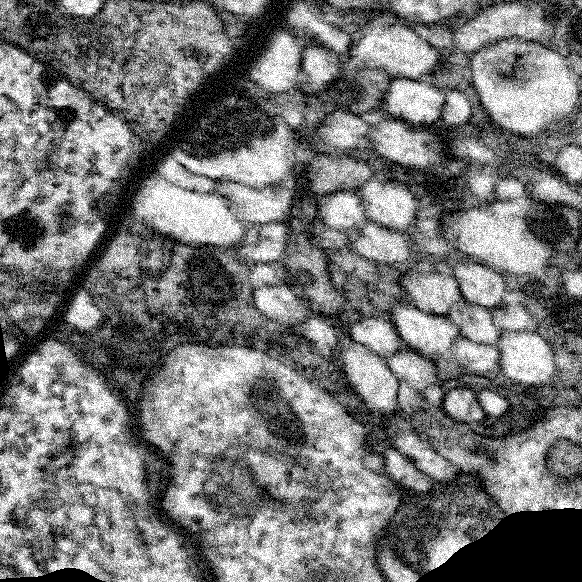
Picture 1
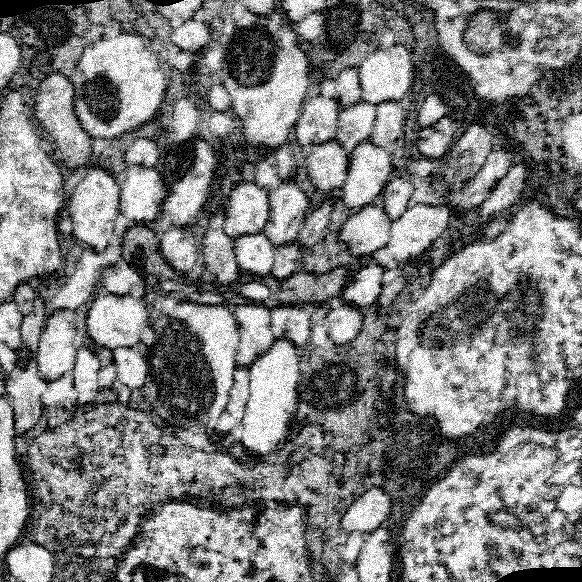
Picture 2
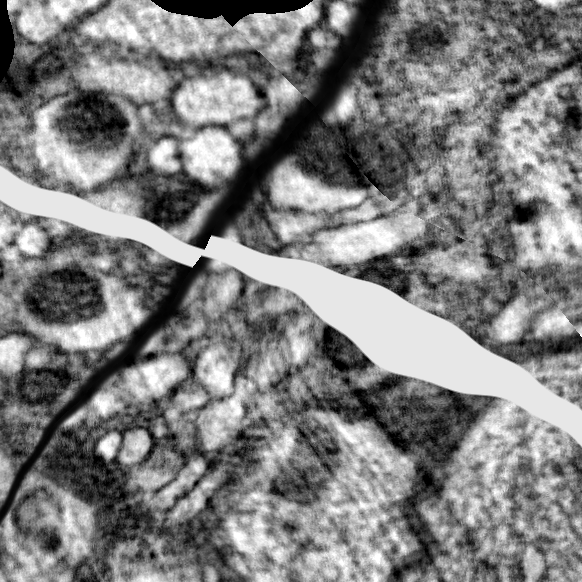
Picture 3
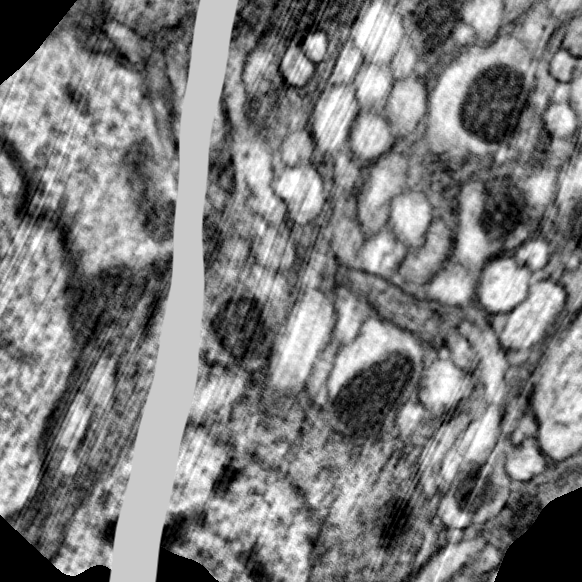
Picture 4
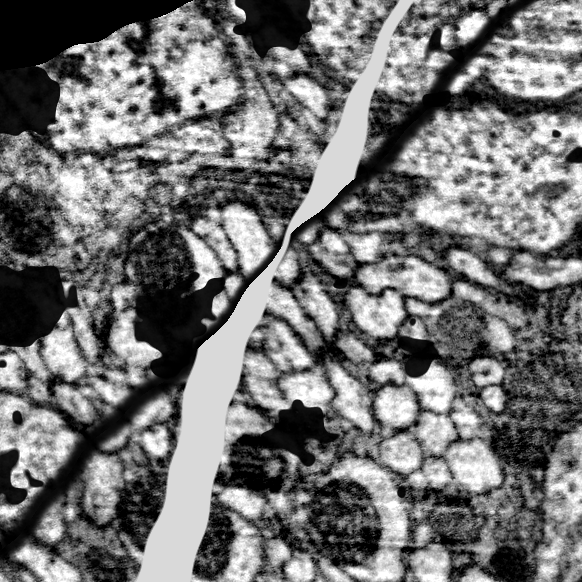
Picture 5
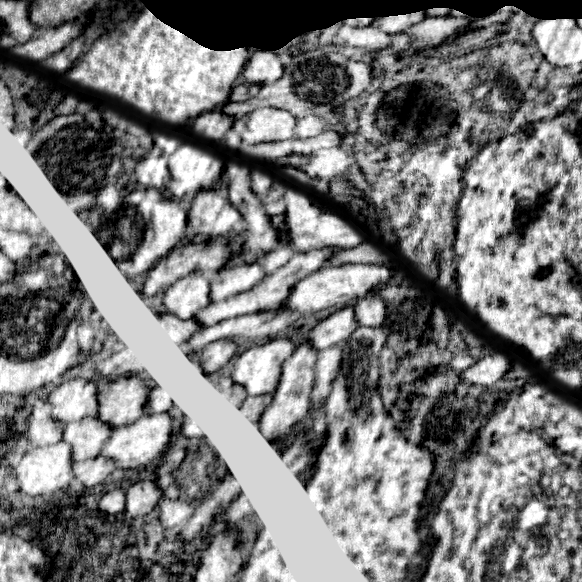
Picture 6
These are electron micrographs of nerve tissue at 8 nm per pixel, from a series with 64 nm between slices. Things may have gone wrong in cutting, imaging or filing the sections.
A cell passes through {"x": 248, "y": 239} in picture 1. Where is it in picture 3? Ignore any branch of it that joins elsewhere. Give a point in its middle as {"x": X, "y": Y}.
{"x": 276, "y": 298}

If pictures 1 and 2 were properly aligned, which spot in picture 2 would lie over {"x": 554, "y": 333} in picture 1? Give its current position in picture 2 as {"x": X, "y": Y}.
{"x": 357, "y": 51}

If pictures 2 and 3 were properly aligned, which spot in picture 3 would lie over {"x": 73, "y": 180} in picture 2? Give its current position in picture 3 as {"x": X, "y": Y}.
{"x": 182, "y": 73}

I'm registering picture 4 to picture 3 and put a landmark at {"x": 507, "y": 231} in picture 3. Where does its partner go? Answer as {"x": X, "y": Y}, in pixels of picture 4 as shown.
{"x": 226, "y": 452}

